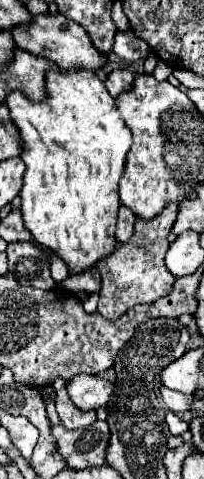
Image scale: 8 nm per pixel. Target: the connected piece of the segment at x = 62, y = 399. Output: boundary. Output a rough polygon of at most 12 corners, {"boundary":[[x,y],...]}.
{"boundary":[[65,388],[55,404],[63,426],[69,430],[89,426],[97,412],[79,410]]}

